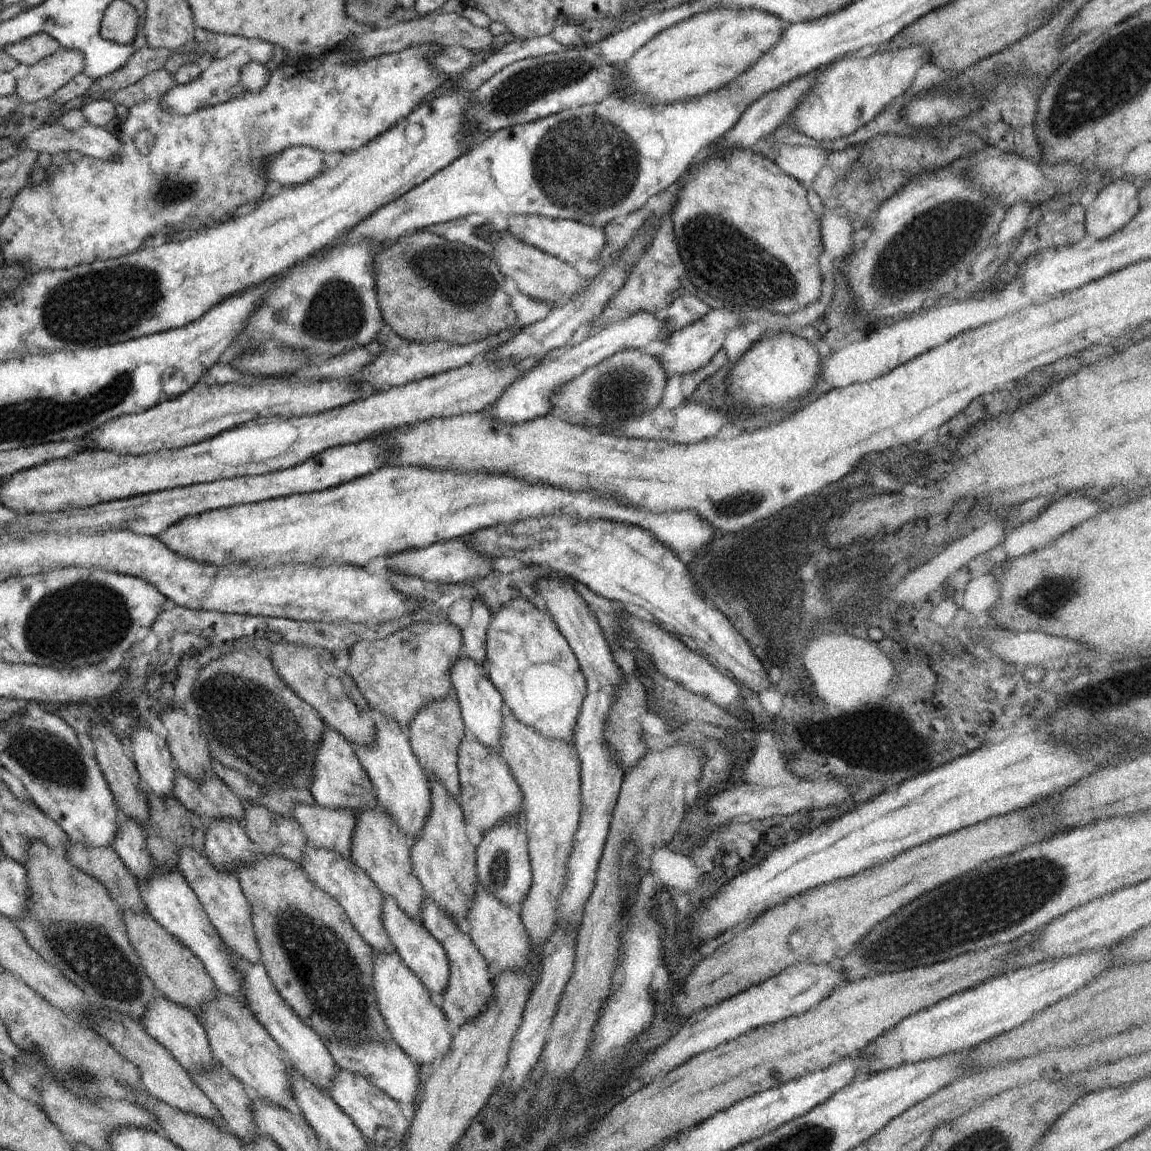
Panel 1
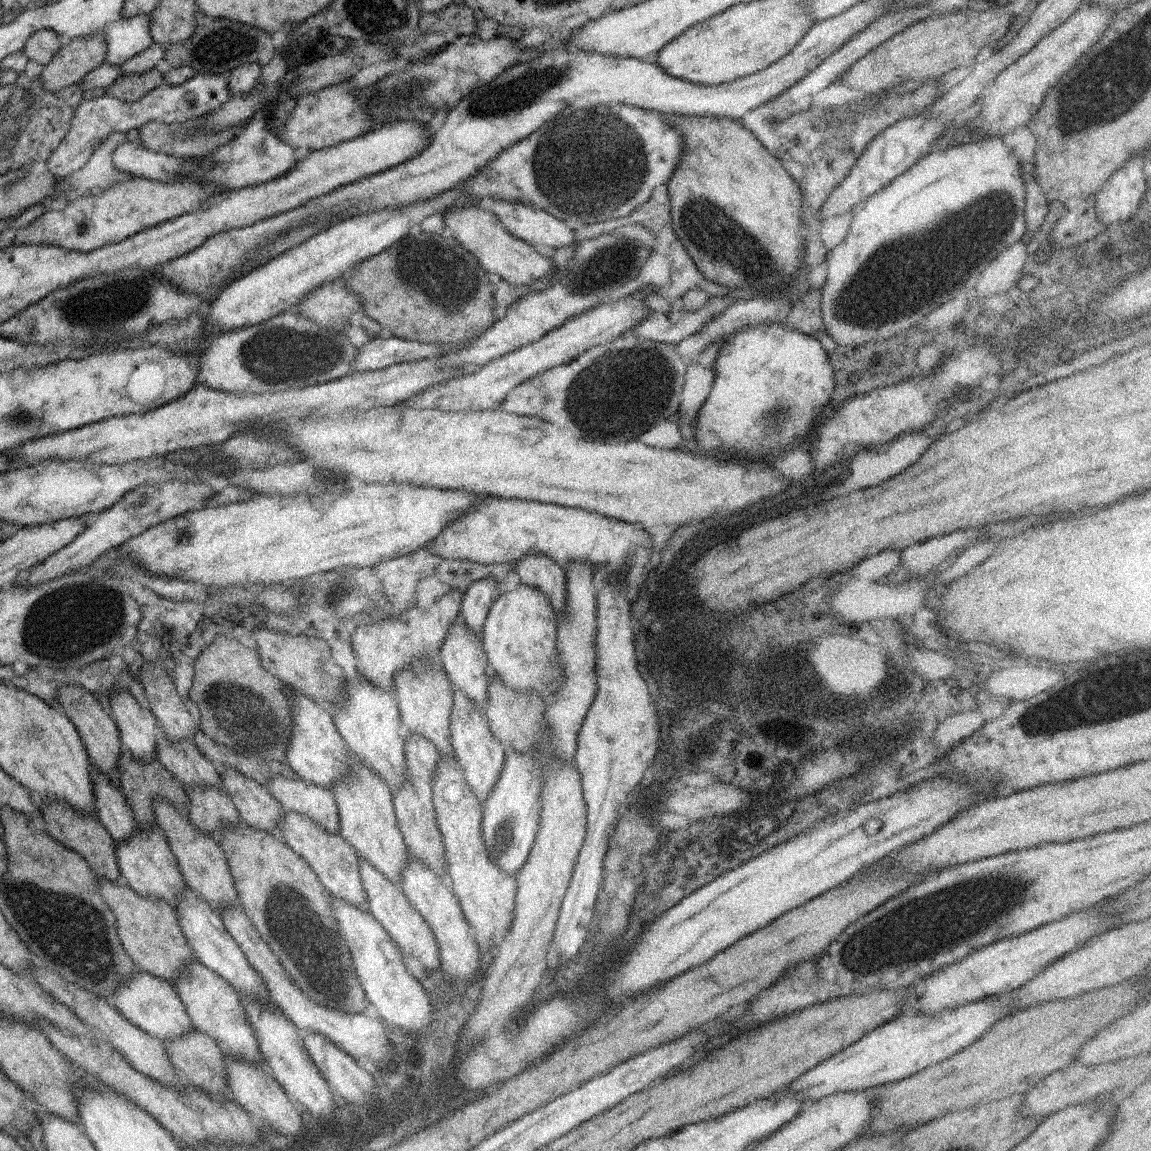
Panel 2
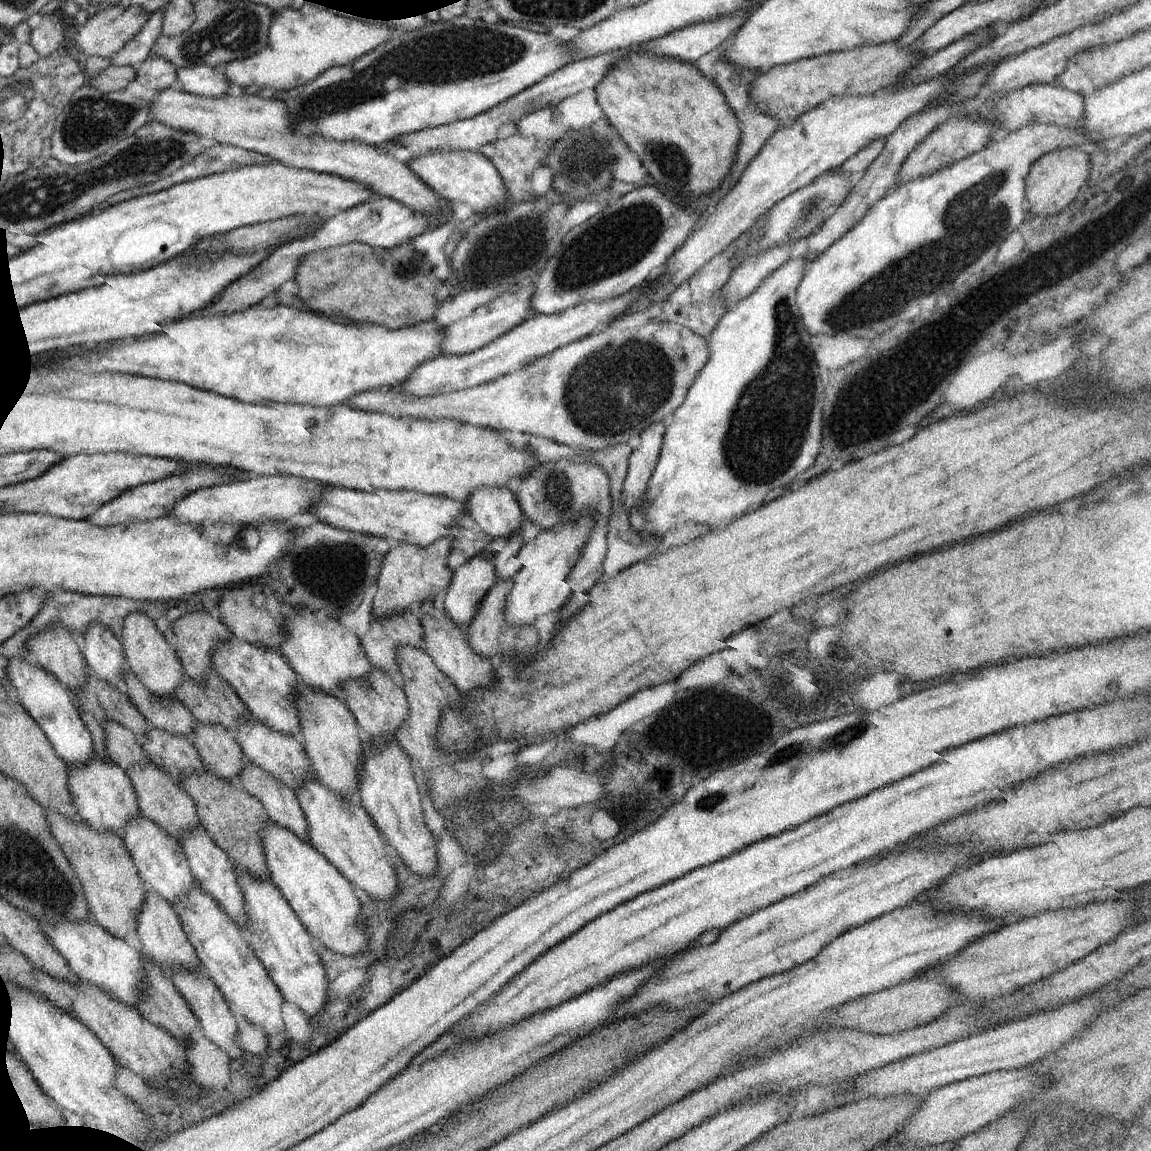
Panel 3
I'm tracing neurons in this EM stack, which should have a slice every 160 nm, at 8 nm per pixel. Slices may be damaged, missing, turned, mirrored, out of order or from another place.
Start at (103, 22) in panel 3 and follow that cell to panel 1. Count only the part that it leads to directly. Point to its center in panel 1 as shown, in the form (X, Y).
(44, 79)

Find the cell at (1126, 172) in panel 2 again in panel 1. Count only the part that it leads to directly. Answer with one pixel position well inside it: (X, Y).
(1117, 203)

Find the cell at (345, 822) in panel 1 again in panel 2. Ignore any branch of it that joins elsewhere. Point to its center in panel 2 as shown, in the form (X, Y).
(293, 794)

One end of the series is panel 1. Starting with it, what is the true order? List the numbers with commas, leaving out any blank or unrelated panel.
1, 2, 3

